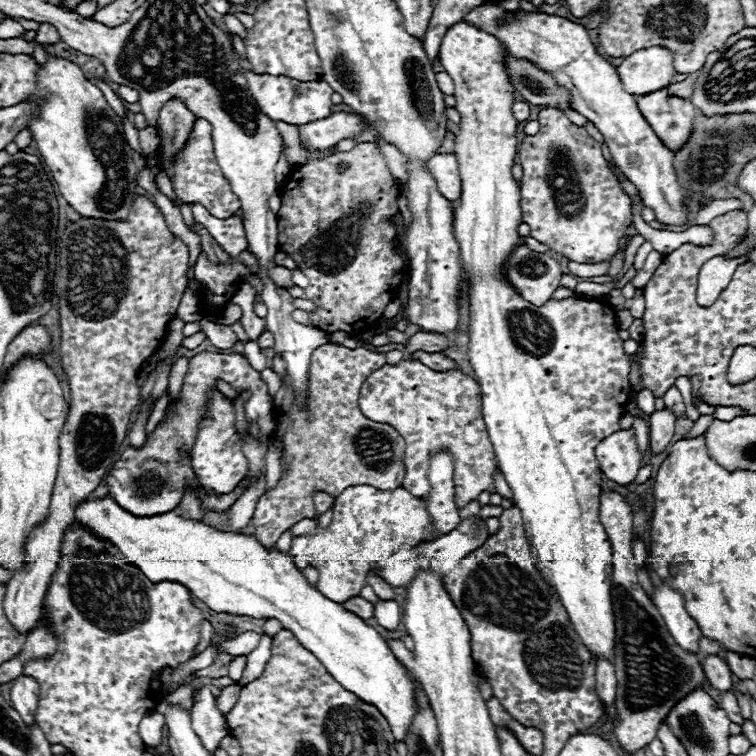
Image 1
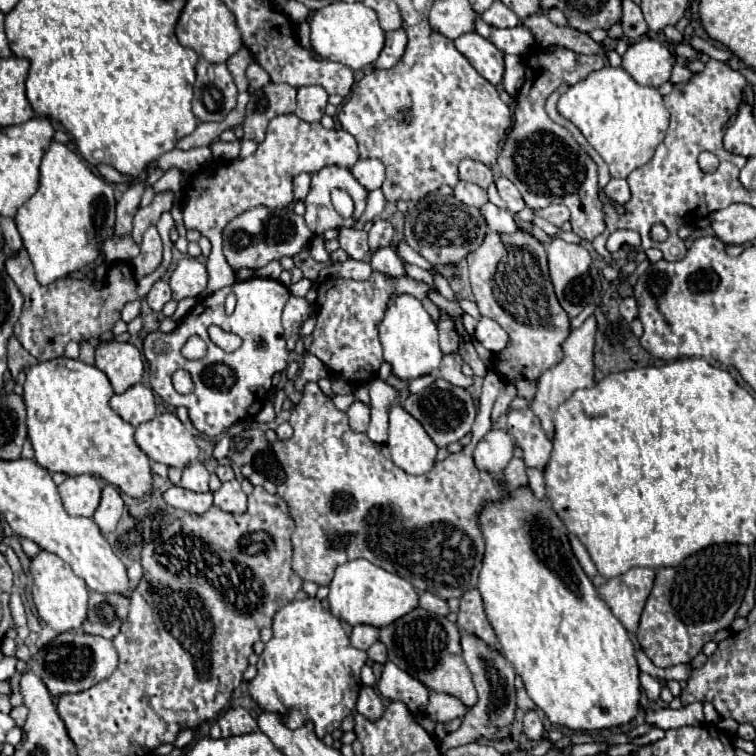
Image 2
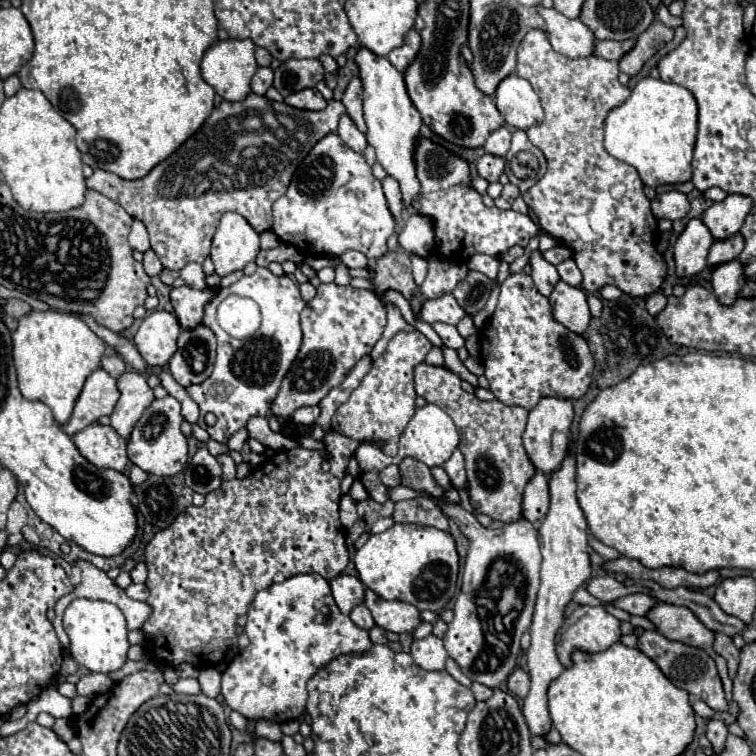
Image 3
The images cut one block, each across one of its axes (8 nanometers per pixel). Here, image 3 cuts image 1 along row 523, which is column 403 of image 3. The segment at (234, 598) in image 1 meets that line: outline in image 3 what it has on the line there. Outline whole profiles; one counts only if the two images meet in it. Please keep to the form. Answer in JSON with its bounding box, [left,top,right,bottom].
[356,46,422,206]

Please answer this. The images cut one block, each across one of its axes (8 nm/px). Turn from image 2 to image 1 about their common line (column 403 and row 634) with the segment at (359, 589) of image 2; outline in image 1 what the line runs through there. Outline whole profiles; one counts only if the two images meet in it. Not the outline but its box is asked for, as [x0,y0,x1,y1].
[440,22,632,660]

